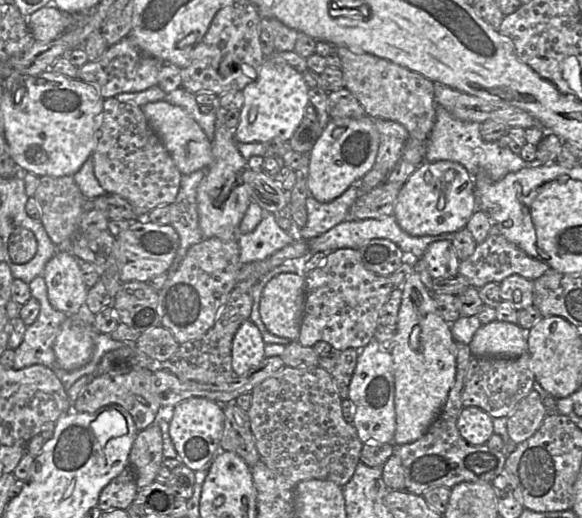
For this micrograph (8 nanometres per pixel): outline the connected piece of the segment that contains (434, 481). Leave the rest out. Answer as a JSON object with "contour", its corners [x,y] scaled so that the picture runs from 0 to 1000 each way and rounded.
{"contour":[[[784,660],[784,726],[771,755],[768,774],[756,801],[742,817],[732,838],[720,849],[692,859],[675,859],[675,876],[691,892],[696,913],[696,948],[725,958],[747,940],[777,944],[792,931],[840,931],[866,907],[869,880],[857,869],[833,859],[808,859],[785,828],[785,809],[796,790],[794,755],[806,699],[813,685],[806,666]]]}

